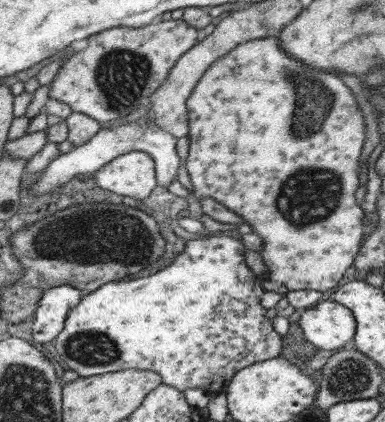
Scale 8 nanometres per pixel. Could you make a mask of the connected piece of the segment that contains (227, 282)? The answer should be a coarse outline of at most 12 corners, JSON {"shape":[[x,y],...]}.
{"shape":[[185,236],[160,272],[67,312],[79,377],[224,393],[282,336],[240,238]]}

